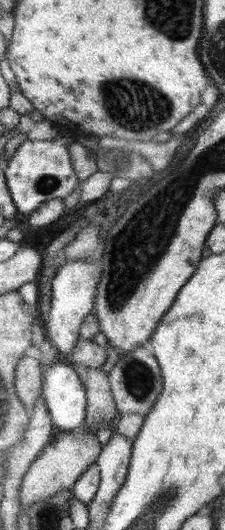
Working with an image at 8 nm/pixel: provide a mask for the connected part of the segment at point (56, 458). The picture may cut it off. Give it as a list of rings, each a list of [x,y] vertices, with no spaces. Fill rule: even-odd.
[[[81,428],[71,431],[62,431],[55,434],[53,441],[47,443],[40,455],[31,463],[29,470],[24,474],[19,493],[20,506],[27,512],[36,502],[47,502],[49,498],[72,488],[75,481],[85,472],[85,469],[98,460],[101,452],[101,443],[95,433]]]

